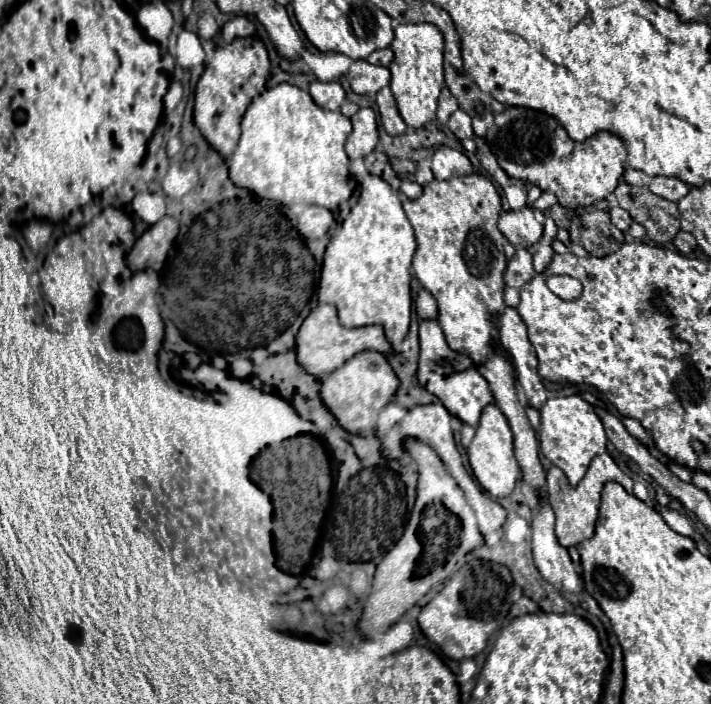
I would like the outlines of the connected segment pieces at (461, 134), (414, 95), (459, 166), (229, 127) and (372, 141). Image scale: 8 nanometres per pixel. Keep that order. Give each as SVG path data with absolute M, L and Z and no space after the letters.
M456 111L452 113L450 121L448 121L448 129L458 137L458 139L466 139L466 137L474 137L474 131L472 131L472 121L470 117L464 113L464 111Z
M404 23L394 29L394 41L390 43L394 59L388 65L392 73L390 89L398 103L398 111L408 127L420 127L436 117L438 95L444 87L444 37L432 23Z
M438 147L438 151L432 155L430 167L438 181L468 175L474 171L468 157L456 149L450 149L450 147Z
M244 37L244 39L236 39L234 43L230 43L228 47L222 47L222 49L216 49L216 53L214 53L214 57L210 59L210 63L206 65L206 69L204 69L204 73L200 75L200 79L198 79L198 83L196 83L196 97L194 97L194 123L196 123L196 127L200 129L200 133L204 135L204 139L210 143L210 147L216 151L216 153L220 153L220 155L226 155L226 153L232 153L234 149L236 149L236 145L238 145L238 139L240 139L240 121L242 121L242 115L244 115L244 111L246 111L246 107L250 105L250 101L256 98L256 95L260 95L267 88L272 88L267 86L267 80L270 75L270 59L268 55L268 51L266 51L266 47L264 47L264 43L260 41L260 39L256 39L256 37Z
M358 109L358 113L350 117L350 121L354 129L346 141L346 153L350 159L362 159L378 143L376 113L372 109Z

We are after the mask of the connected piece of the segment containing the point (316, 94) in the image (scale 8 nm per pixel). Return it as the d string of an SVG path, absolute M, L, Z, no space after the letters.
M312 81L308 93L312 95L312 99L318 107L324 107L324 109L330 109L330 111L338 111L340 105L346 99L346 93L344 93L342 85L336 83L336 81L330 81L330 83Z

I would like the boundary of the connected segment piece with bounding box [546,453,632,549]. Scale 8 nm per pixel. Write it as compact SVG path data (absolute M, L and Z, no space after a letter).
M608 453L596 455L590 463L584 479L578 483L576 489L572 489L568 485L566 475L558 469L558 467L550 467L548 475L546 475L546 489L548 489L548 503L554 509L556 515L556 539L562 547L576 547L580 545L584 539L590 539L594 535L594 525L598 519L598 499L602 493L602 487L606 481L616 481L620 485L624 485L626 489L632 489L632 479L618 469L618 465L614 463L614 459Z

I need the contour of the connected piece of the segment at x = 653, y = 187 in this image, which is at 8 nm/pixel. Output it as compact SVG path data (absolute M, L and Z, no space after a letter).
M654 177L650 183L650 191L668 201L678 201L690 191L690 185L680 181L678 177Z

